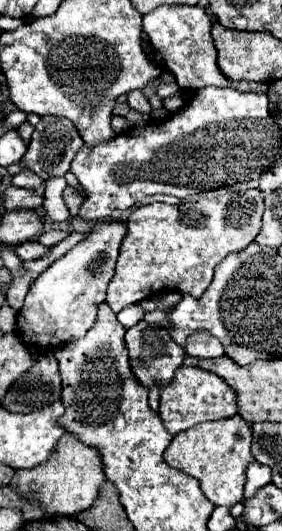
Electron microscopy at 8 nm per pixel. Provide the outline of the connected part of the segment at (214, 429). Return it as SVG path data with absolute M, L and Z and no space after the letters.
M234 415L230 419L206 421L174 435L170 447L164 451L164 459L174 469L180 469L196 477L200 481L202 493L214 505L232 507L242 501L244 483L246 483L246 467L254 461L250 453L250 441L252 441L250 425L240 415Z

